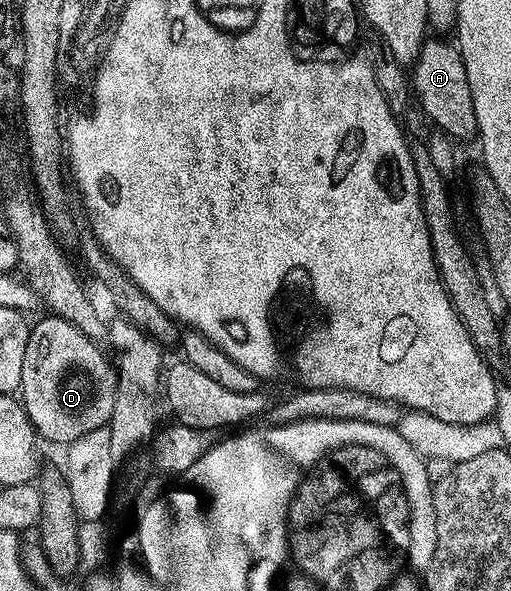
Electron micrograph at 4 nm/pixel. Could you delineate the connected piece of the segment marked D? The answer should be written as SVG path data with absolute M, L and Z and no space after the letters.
M46 318L31 327L19 391L36 432L51 443L66 445L110 424L117 372L112 360L103 356L99 348L102 346L96 340L81 333L68 319Z

